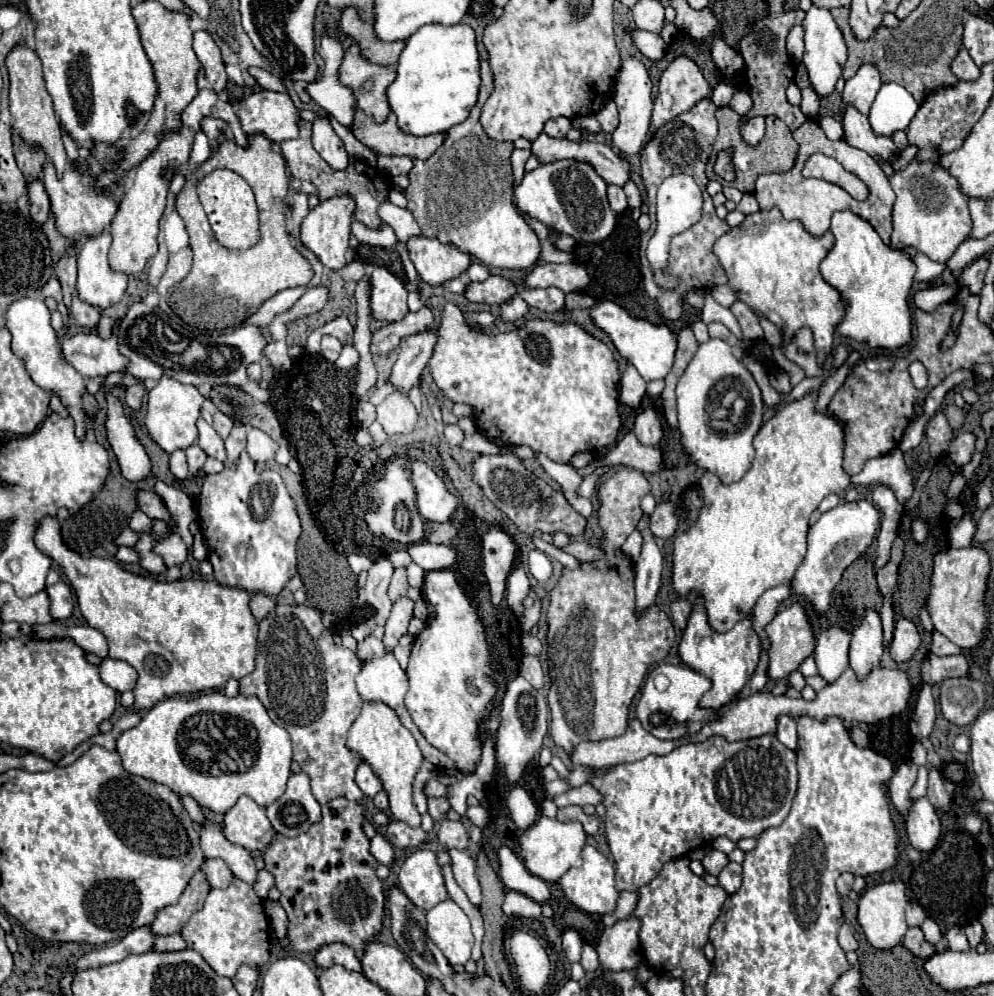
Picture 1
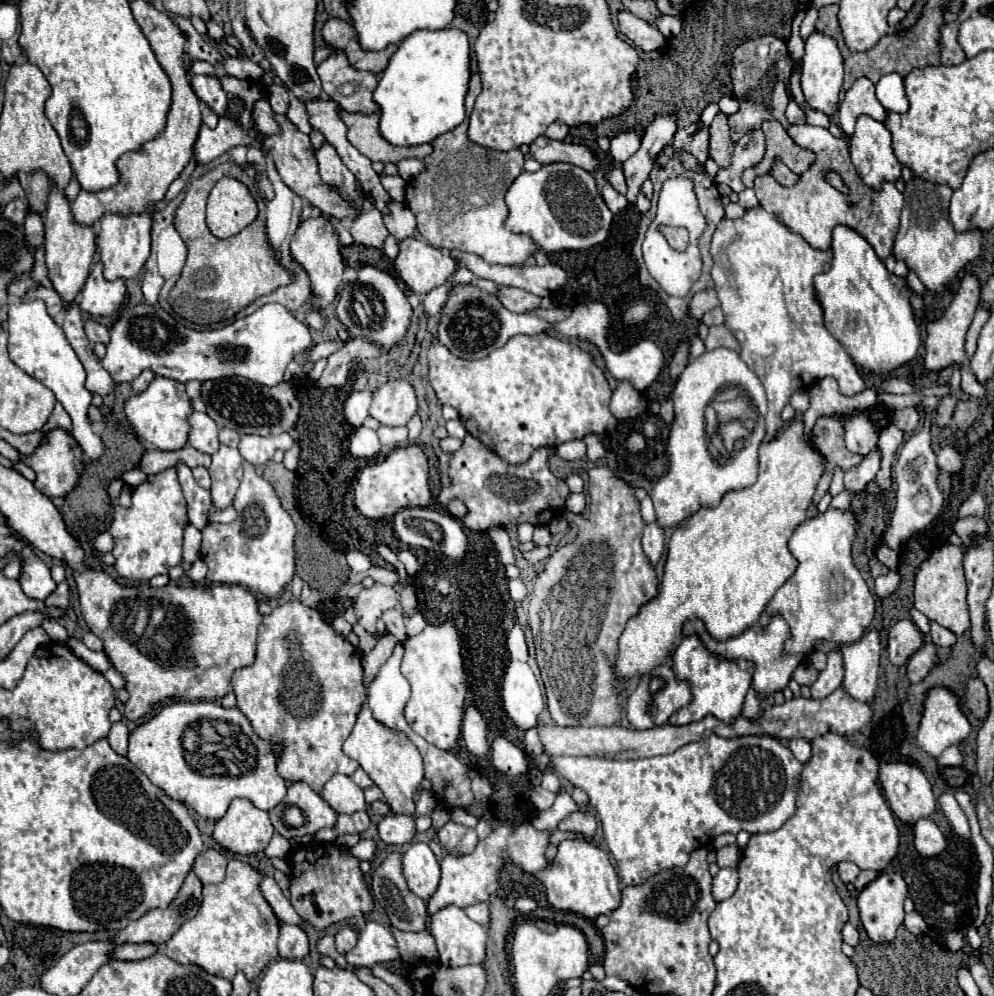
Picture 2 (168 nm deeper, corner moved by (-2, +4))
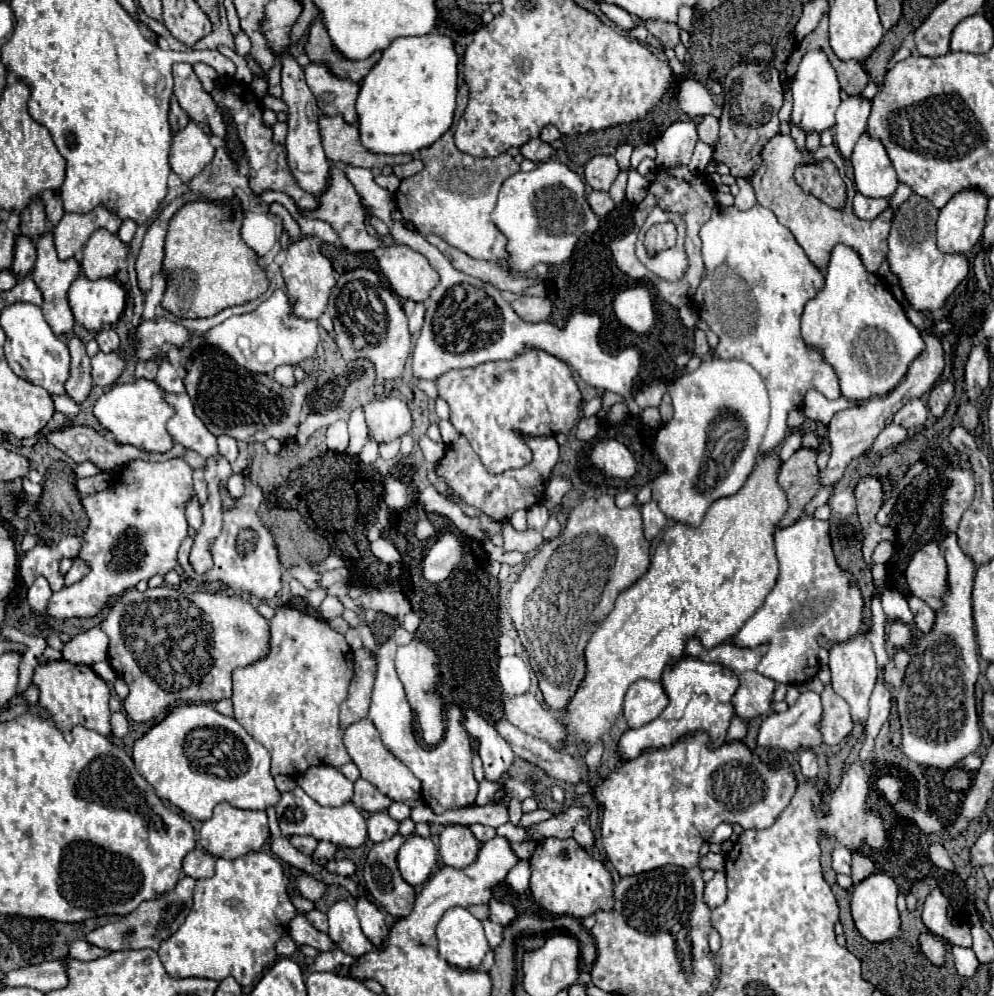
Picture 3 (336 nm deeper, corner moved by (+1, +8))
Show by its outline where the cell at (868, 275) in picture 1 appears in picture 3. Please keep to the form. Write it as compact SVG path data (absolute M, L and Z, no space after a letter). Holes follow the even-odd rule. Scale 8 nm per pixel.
M846 244L834 246L826 266L826 284L804 306L802 338L808 346L820 348L824 358L836 368L842 384L842 394L850 400L866 400L872 396L888 394L896 384L902 382L910 362L924 348L924 340L920 338L916 326L908 320L902 304L892 296L892 292L876 274L866 270L860 254Z

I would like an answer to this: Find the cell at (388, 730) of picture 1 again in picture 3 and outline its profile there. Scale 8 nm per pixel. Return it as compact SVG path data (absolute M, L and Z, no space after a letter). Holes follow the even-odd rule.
M362 718L362 720L358 720L358 722L354 722L352 726L346 728L344 746L346 746L346 752L350 754L352 762L358 766L362 778L368 780L370 784L374 784L390 800L394 800L394 802L412 802L412 800L420 800L422 798L420 780L408 770L408 766L402 760L398 760L382 744L378 730L374 728L374 724L368 718Z

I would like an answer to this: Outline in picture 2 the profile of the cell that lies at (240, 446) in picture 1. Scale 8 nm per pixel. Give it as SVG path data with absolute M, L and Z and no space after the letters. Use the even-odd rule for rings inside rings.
M219 446L219 450L211 456L213 464L209 466L211 474L211 498L215 510L225 510L231 506L233 496L239 488L243 476L243 458L237 448Z

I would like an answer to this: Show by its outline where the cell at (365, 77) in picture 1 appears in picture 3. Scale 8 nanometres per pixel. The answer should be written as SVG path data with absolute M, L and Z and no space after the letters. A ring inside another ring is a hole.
M310 62L308 66L304 66L304 74L310 90L318 100L322 114L326 116L340 114L348 124L358 122L356 98L360 92L360 84L336 78L330 72L330 68L326 68L326 64Z

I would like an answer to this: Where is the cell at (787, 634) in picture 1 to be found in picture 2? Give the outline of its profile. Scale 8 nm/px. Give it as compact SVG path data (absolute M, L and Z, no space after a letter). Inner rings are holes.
M773 616L767 628L759 628L759 624L755 624L749 630L745 630L743 634L739 634L735 638L729 638L725 642L713 640L709 636L709 632L705 630L701 620L687 622L685 628L683 628L683 636L695 636L695 634L705 644L705 648L709 648L717 656L725 656L727 660L739 660L739 658L751 660L755 664L755 674L753 674L753 684L751 686L755 688L759 698L767 698L767 696L775 694L777 690L783 690L787 686L787 682L791 680L791 674L795 672L795 668L801 664L801 656L799 654L795 654L795 656L785 656L783 654L783 644L791 634L789 634L787 622L781 616Z

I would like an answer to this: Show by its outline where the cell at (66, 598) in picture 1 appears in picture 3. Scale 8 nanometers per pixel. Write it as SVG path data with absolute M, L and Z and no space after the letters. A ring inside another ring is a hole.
M34 546L30 552L22 556L22 560L19 560L18 574L22 587L27 590L36 577L46 576L54 592L62 590L64 578L58 572L58 564L60 564L60 554L56 548Z

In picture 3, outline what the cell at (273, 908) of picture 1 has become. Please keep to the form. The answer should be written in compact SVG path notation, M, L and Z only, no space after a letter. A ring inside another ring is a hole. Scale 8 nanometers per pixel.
M288 932L276 942L276 952L278 952L278 956L290 956L296 948L298 948L298 946L296 946L296 942L292 940L292 936L290 936Z

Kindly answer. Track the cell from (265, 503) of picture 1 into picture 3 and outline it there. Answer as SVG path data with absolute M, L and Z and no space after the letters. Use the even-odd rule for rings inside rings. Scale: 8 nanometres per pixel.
M244 468L240 472L242 480L244 480L244 494L234 502L234 506L230 510L224 512L224 526L220 536L210 544L210 552L212 552L212 560L214 566L212 570L208 570L206 574L198 574L194 572L188 556L190 556L190 548L192 548L192 538L188 536L180 550L178 550L178 564L184 568L184 572L194 578L196 582L210 582L210 580L220 580L230 588L236 588L240 592L248 592L258 596L260 600L272 600L280 588L282 588L282 564L280 564L280 556L278 556L278 544L272 536L272 528L264 526L260 516L258 516L258 508L264 500L264 492L260 490L258 484L254 484L250 480L250 468Z

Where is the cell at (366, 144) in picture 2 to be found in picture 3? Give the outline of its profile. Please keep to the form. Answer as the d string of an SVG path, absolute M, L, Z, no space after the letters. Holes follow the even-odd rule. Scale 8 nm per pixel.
M320 114L320 132L322 132L322 144L328 162L346 162L352 166L370 168L374 172L382 170L384 166L394 164L406 164L414 156L412 154L398 154L398 156L386 156L386 154L374 154L368 152L360 142L360 130L358 124L344 122L342 116L324 116Z

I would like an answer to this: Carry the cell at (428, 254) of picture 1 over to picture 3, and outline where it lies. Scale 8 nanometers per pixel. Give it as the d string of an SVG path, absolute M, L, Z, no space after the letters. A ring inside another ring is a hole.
M406 244L386 246L380 270L398 296L414 302L428 300L432 288L438 286L438 272L434 272L426 256Z

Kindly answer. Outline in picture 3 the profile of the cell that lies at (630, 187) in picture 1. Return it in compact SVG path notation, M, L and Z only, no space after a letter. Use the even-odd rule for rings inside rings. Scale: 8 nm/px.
M594 156L588 164L586 164L586 182L594 188L594 190L610 190L612 182L618 176L618 164L614 160L614 156Z

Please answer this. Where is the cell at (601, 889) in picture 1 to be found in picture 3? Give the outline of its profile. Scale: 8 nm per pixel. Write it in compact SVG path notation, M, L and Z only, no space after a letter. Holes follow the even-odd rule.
M572 838L540 840L530 858L530 868L532 868L532 878L530 878L532 896L550 914L558 916L568 914L582 920L598 910L614 908L612 874L600 860L596 860Z

